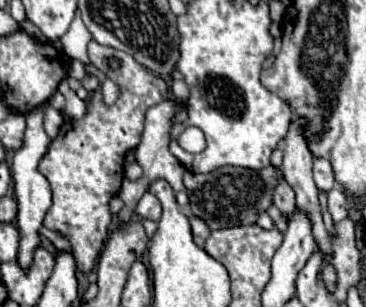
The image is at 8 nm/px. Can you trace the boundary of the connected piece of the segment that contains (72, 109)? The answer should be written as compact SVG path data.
M68 76L62 78L60 86L58 86L58 92L66 98L66 108L64 108L64 116L68 118L82 118L86 114L86 102L80 100L76 96L76 92L68 86Z

